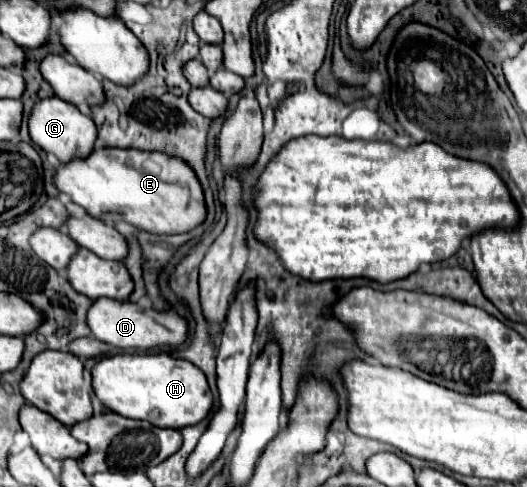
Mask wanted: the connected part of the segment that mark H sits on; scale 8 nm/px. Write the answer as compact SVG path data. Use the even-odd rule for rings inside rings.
M115 354L103 356L91 374L93 396L125 418L153 422L161 428L185 428L207 418L213 406L205 374L183 358L161 354Z

